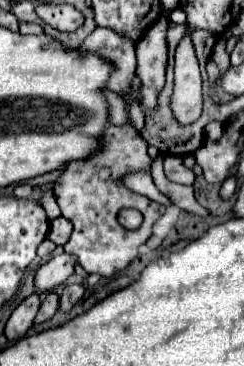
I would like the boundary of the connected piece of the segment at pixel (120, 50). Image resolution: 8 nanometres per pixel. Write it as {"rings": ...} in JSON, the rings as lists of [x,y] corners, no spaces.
{"rings":[[[95,28],[93,34],[89,34],[85,38],[85,42],[81,44],[81,52],[89,50],[99,54],[101,58],[107,58],[109,62],[113,62],[115,70],[109,78],[109,90],[117,92],[129,106],[129,120],[133,122],[135,130],[141,134],[143,124],[145,124],[145,114],[141,104],[133,98],[131,94],[131,82],[135,78],[135,70],[137,70],[137,56],[135,56],[135,40],[131,40],[129,36],[117,34],[111,28]]]}

